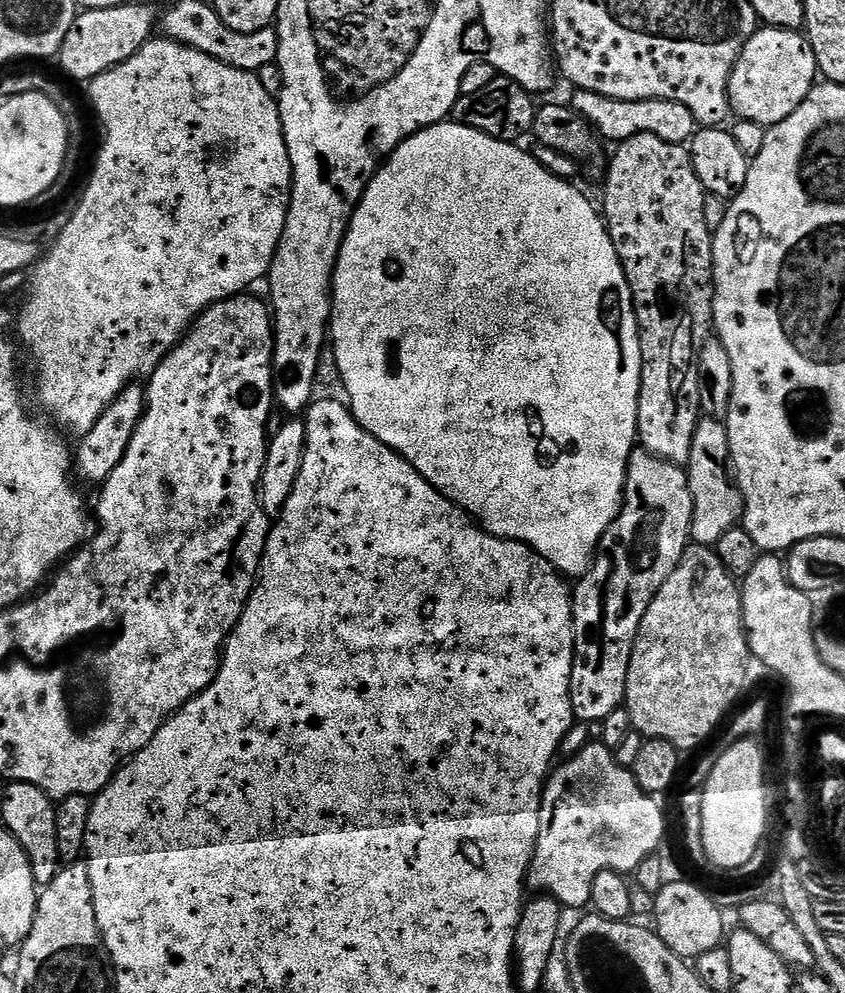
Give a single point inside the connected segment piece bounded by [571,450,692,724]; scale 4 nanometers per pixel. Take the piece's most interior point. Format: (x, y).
(644, 545)

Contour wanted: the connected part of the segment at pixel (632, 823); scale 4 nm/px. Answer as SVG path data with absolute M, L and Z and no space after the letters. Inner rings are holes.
M585 743L585 748L577 754L573 760L568 760L560 769L553 771L549 775L544 791L540 798L540 833L536 843L536 852L532 855L532 864L528 868L527 887L536 894L547 894L553 896L565 909L589 907L592 898L592 887L594 878L602 870L614 870L625 874L635 873L636 867L657 851L656 847L664 840L664 812L660 809L659 799L653 798L649 793L643 792L638 786L638 782L632 777L631 771L616 762L613 749L602 743Z

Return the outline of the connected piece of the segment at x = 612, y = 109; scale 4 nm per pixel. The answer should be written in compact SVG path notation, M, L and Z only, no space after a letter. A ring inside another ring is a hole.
M582 92L571 93L570 106L579 116L584 117L601 137L611 142L629 140L642 134L650 134L654 138L662 138L662 142L687 145L698 131L694 114L682 106L682 102L666 102L665 100L619 100L606 98L602 94Z

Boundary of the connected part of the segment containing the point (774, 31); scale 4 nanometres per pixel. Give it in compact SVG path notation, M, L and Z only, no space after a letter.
M757 27L753 36L744 44L738 62L730 74L728 97L732 107L731 115L736 120L758 122L762 127L769 129L772 125L790 118L790 114L794 114L794 110L798 110L798 106L802 106L802 102L808 97L810 90L816 87L817 83L818 69L814 50L803 31L791 32L785 28Z

